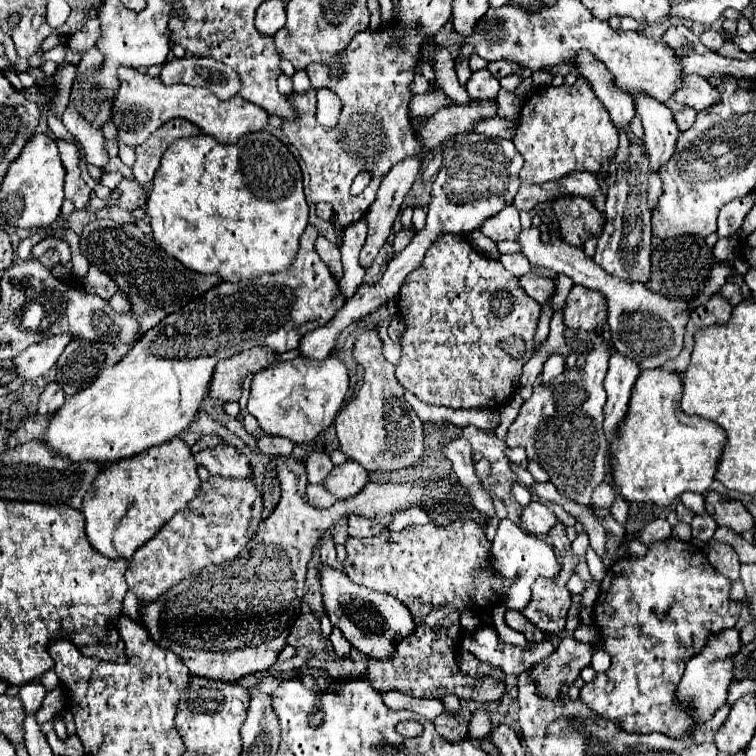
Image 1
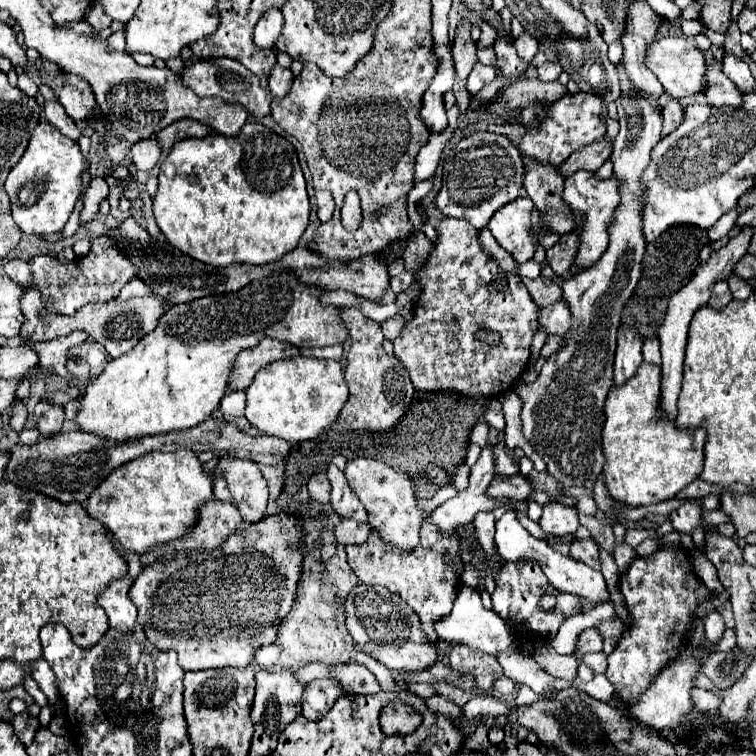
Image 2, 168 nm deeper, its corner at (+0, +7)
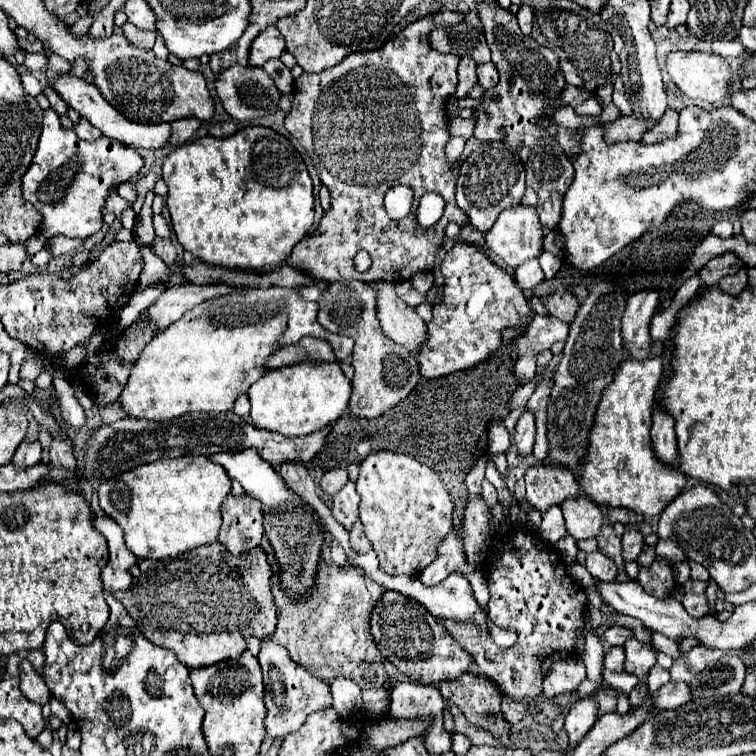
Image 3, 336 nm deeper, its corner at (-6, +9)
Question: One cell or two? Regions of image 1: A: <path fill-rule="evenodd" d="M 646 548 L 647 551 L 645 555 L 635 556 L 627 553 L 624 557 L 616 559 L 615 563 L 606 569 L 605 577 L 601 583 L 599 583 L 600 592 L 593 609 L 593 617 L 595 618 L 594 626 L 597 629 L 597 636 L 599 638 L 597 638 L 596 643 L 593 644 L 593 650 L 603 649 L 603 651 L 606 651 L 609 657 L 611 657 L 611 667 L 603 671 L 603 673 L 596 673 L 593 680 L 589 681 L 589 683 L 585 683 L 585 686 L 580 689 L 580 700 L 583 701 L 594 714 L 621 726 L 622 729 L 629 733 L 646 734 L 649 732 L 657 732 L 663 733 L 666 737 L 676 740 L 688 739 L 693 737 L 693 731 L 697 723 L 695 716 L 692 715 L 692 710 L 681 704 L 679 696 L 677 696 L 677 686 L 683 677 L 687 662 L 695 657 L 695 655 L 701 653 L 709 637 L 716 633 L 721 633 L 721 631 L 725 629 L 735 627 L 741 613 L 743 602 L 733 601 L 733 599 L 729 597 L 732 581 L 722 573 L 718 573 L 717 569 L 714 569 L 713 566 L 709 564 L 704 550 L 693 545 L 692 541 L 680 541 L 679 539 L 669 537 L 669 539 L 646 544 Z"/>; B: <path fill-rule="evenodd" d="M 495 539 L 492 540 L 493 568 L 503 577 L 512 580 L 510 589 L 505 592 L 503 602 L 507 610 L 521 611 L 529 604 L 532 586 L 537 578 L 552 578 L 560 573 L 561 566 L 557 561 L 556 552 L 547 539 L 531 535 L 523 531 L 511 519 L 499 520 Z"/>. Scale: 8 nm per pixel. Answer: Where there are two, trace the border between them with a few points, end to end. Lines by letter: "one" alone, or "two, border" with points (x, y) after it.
A: one
B: one

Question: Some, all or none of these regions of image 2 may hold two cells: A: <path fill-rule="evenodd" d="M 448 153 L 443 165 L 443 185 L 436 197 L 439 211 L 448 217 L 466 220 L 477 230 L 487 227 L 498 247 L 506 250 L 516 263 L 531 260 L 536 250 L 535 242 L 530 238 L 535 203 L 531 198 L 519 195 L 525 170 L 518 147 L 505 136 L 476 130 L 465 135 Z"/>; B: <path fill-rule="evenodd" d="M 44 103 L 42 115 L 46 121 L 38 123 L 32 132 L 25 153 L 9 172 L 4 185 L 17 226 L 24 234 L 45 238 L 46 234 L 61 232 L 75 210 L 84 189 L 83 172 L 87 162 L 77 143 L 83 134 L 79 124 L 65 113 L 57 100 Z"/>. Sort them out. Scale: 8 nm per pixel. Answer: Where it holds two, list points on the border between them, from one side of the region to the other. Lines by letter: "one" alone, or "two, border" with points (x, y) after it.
A: two, border (519, 196), (503, 205), (491, 217), (486, 226)
B: two, border (46, 121), (49, 121), (64, 135), (76, 142)

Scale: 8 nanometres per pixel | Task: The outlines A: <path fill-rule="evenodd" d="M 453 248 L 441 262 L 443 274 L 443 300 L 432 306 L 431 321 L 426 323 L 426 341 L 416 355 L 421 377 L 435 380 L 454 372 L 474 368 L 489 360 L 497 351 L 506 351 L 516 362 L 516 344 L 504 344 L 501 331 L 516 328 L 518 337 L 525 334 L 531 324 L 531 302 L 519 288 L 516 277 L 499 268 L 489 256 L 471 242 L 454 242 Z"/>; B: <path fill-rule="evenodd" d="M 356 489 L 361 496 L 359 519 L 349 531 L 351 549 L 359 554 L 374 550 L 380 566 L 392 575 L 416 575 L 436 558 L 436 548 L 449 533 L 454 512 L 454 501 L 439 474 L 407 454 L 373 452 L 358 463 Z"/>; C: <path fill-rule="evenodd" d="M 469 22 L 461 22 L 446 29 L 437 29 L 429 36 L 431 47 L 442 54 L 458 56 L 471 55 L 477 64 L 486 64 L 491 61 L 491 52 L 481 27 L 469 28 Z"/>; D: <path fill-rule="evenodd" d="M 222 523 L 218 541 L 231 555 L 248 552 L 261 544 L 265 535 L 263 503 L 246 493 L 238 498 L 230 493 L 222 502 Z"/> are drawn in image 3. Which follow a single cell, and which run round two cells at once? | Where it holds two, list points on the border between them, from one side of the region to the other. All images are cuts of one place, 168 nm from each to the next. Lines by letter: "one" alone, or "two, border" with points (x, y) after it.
A: one
B: two, border (361, 521), (366, 538), (372, 548)
C: one
D: one

